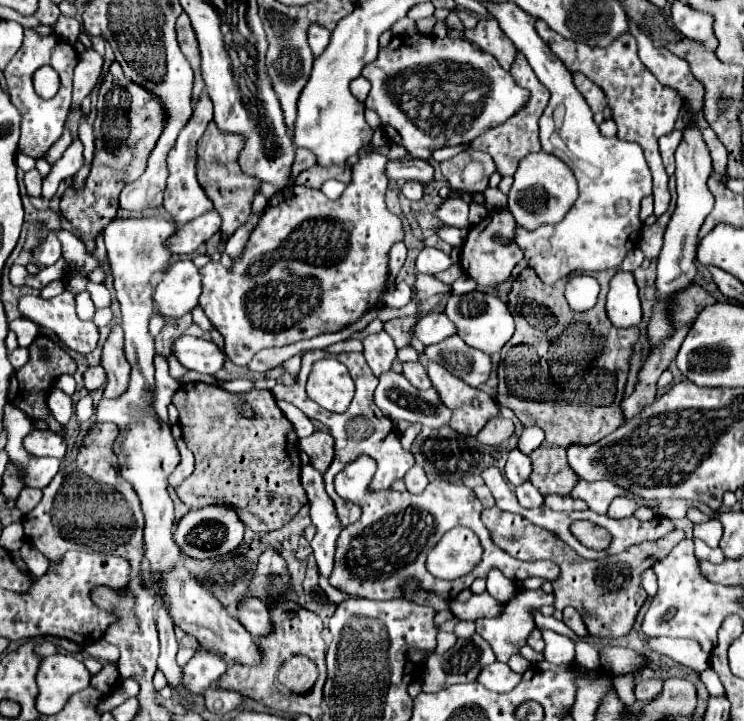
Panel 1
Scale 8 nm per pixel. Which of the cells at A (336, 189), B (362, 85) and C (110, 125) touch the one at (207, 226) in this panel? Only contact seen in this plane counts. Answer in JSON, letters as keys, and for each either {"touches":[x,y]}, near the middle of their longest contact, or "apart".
{"A":"apart","B":"apart","C":"apart"}

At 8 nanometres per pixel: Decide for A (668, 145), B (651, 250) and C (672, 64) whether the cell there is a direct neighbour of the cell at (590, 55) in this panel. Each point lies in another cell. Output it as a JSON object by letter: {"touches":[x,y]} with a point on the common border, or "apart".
{"A":{"touches":[660,153]},"B":{"touches":[670,199]},"C":{"touches":[652,71]}}

